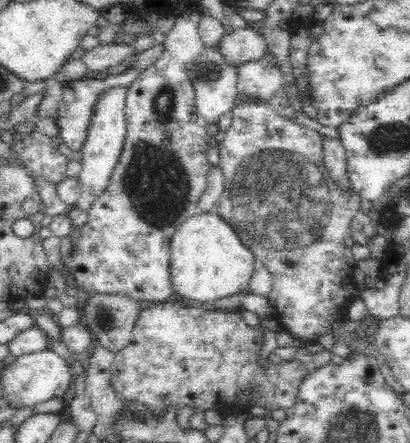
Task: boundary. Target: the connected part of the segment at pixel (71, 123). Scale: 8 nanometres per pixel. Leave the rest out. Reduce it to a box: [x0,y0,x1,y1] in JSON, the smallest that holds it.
[56,45,166,151]

